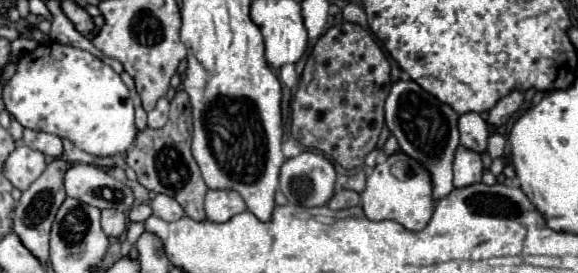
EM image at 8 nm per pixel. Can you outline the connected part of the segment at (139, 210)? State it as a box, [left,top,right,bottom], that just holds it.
[129,202,151,222]

